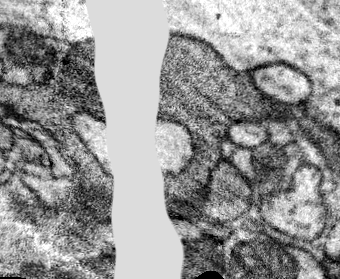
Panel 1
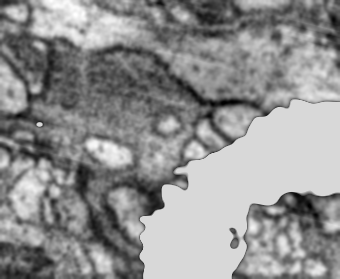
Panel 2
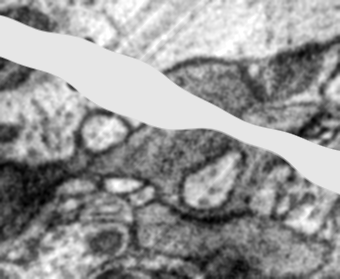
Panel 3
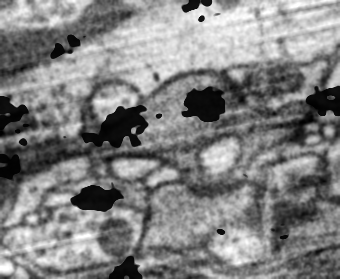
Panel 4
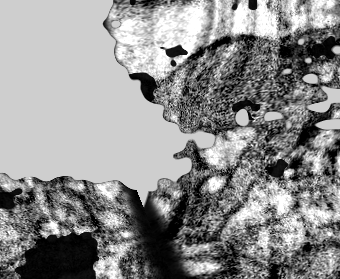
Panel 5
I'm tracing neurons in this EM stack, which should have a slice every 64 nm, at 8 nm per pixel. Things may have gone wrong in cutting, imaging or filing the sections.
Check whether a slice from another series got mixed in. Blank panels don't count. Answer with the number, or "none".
none

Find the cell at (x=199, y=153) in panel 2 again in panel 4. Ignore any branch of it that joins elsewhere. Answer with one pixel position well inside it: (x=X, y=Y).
(x=129, y=169)

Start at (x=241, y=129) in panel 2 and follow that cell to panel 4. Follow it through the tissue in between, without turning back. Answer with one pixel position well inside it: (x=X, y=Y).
(x=111, y=103)

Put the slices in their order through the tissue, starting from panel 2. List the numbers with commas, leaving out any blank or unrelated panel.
2, 5, 1, 3, 4

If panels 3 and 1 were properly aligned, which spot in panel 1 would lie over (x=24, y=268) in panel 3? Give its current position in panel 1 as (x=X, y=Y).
(x=334, y=205)

